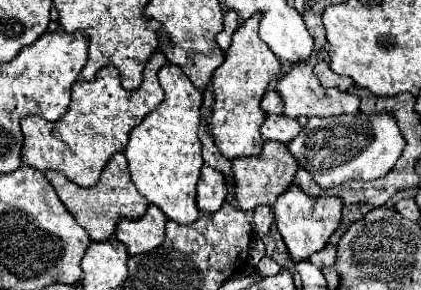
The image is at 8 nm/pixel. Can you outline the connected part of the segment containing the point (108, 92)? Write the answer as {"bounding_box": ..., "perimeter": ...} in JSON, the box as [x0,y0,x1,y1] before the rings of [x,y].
{"bounding_box":[21,50,167,188],"perimeter":[[[157,50],[149,64],[145,66],[141,86],[133,92],[121,88],[119,72],[113,66],[105,66],[97,72],[97,78],[93,82],[77,80],[73,84],[71,106],[65,112],[65,116],[59,118],[57,122],[47,122],[39,116],[23,118],[21,120],[23,164],[41,172],[45,170],[63,172],[71,182],[85,188],[99,182],[99,176],[109,158],[125,150],[129,132],[163,102],[163,88],[159,86],[157,80],[157,70],[163,64],[167,64],[167,58],[163,56],[161,50]]]}

